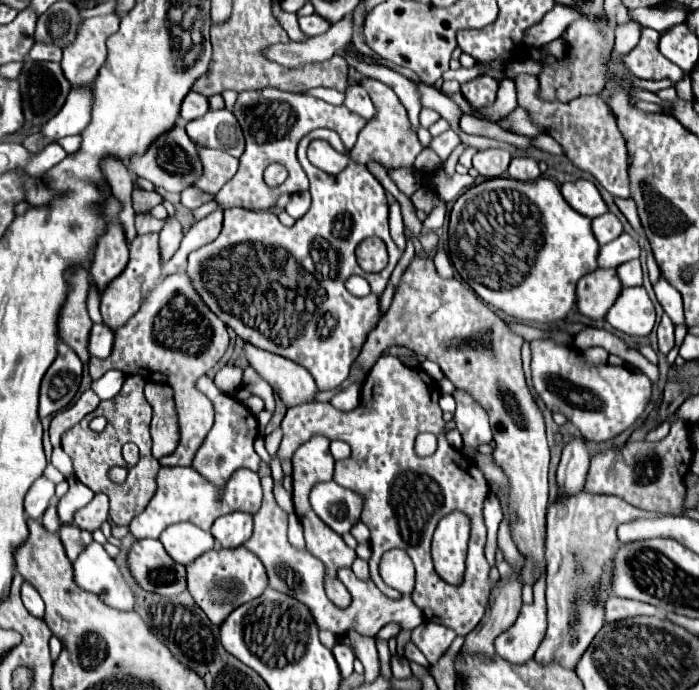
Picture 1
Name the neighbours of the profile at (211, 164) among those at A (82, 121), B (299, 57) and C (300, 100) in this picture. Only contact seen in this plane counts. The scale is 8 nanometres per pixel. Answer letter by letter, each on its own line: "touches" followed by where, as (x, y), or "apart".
A: apart
B: apart
C: touches (230, 179)

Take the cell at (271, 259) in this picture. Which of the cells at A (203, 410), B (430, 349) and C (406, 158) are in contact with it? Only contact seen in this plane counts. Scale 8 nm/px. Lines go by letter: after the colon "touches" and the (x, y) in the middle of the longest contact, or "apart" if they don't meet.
A: touches (203, 300)
B: touches (367, 338)
C: touches (358, 163)

